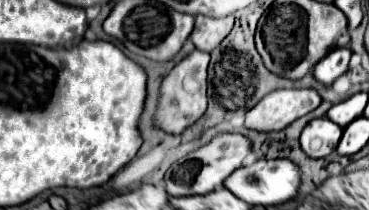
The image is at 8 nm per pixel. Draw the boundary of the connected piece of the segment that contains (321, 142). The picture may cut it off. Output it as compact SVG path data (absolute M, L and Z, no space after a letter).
M314 118L310 120L300 136L302 150L312 158L324 158L336 150L342 136L342 128L330 122L330 118Z

